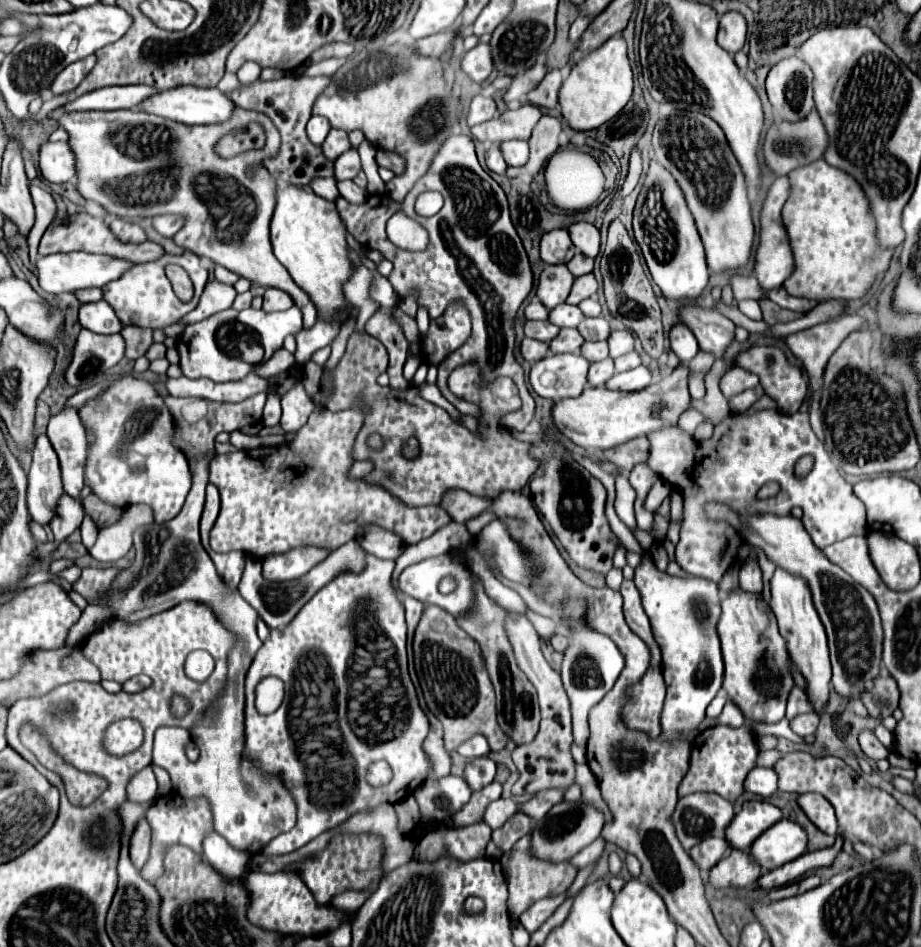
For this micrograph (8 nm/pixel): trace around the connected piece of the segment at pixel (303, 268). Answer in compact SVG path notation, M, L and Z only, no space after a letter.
M280 184L276 194L278 202L270 224L276 258L286 266L292 280L308 292L322 320L340 320L340 324L344 324L350 318L352 304L344 298L342 286L354 274L354 264L348 256L346 226L334 210L334 202L316 196L310 188L292 184Z

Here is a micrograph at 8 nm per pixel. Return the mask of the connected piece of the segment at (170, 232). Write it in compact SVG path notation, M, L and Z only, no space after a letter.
M164 214L164 216L156 216L152 220L154 230L166 238L172 238L182 226L184 226L184 218L180 214Z

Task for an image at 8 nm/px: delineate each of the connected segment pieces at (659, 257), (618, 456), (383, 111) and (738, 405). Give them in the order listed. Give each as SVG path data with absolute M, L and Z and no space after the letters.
M650 154L650 166L634 206L634 238L644 254L652 280L660 286L666 298L672 298L674 302L690 302L702 294L708 284L708 268L700 234L680 186L674 176L658 164L654 154Z
M638 436L634 440L628 440L624 444L618 444L618 446L610 448L610 450L604 450L604 456L606 456L606 460L610 460L618 468L622 468L624 474L628 474L634 464L646 462L648 446L650 446L648 438L646 436Z
M412 46L364 50L346 60L346 64L334 74L332 84L314 102L314 114L330 120L332 128L362 130L366 140L380 150L396 152L406 160L406 168L400 176L388 184L388 194L402 202L420 180L444 140L450 136L450 126L460 118L462 102L452 94L444 74L444 62L418 54Z
M756 386L754 390L744 390L744 392L740 392L740 394L736 394L736 396L732 396L732 398L728 400L730 410L732 410L732 412L748 410L760 396L764 396L764 388L762 388L762 386Z

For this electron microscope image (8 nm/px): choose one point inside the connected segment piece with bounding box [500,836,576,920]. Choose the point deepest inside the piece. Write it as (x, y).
(529, 880)

